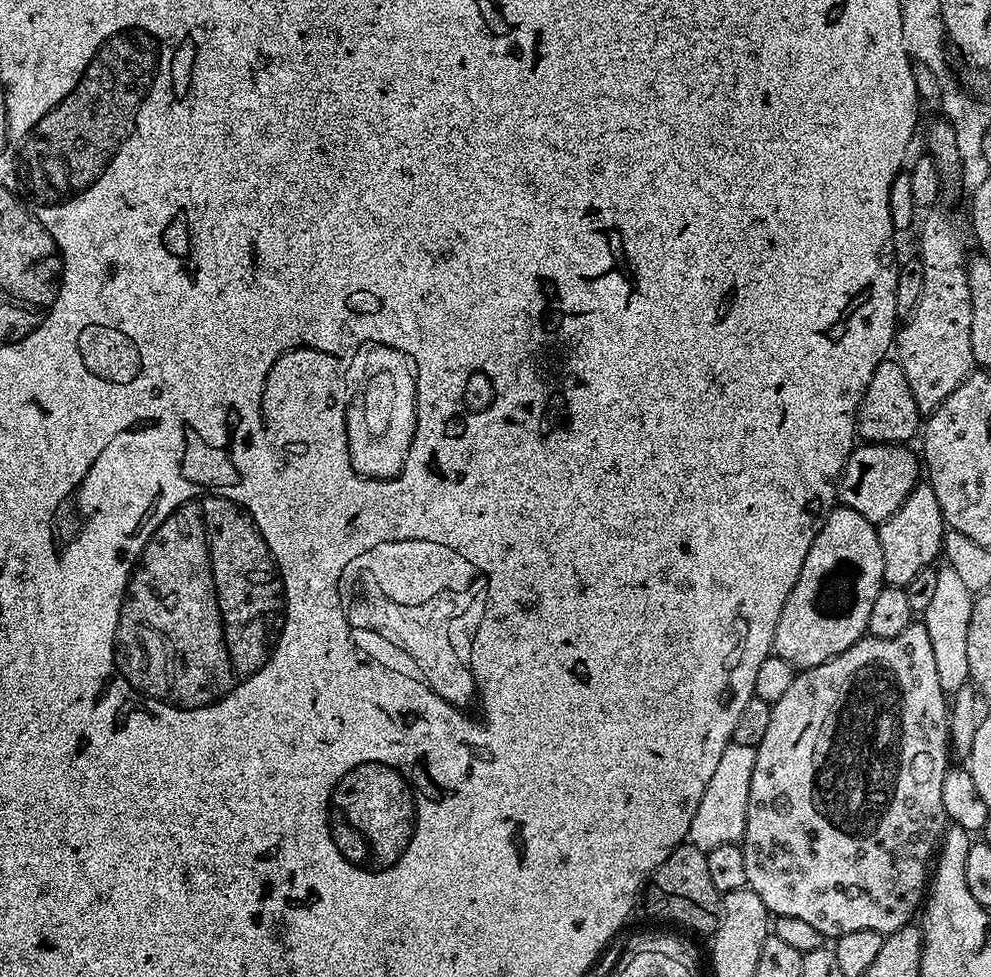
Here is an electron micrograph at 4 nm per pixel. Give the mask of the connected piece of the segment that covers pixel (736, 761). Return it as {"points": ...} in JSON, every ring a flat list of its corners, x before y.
{"points":[[731,743,722,750,722,758,714,770,698,810,694,810,694,822,690,822,688,840,695,848,709,849,727,844,740,844,746,830,746,806,750,798,750,774,754,774,756,749]]}

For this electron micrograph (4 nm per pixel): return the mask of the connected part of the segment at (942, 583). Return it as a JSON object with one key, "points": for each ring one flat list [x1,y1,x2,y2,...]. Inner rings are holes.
{"points":[[938,571,938,583,930,606,922,613,926,634,930,634,930,646,934,646,934,666,938,666,938,682,946,694,954,694,969,683,966,666,966,633,970,630,970,610,974,594,958,577,947,571]]}

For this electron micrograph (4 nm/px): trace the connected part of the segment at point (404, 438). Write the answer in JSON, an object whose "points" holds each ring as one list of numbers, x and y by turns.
{"points":[[366,344,355,349,352,365,347,365,346,379,349,389,348,413,346,414,346,434,350,462,358,476,367,476,370,480,390,480,404,468,406,454,416,429,416,374,403,352,385,344]]}

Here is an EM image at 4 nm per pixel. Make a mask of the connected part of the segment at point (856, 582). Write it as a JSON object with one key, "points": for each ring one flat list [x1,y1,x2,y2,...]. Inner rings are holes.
{"points":[[833,508,822,530,818,530,810,546,810,554,806,554,806,562,802,562,802,574,798,574,798,582,794,582,790,598,786,598,786,606,782,606,782,614,774,630,773,653,790,662,793,668,803,670,842,654,842,650,850,650,850,646,854,646,854,642,861,640,867,633,870,609,883,587,882,546,877,525,849,508]]}

